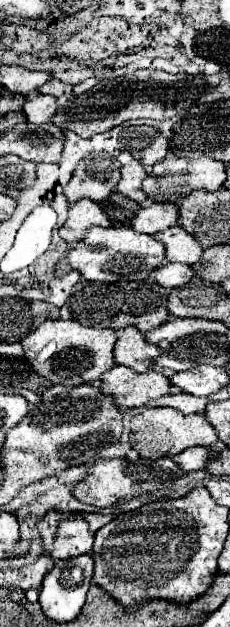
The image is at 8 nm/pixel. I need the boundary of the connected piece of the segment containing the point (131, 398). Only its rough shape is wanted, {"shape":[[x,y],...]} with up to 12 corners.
{"shape":[[113,366],[101,390],[139,408],[171,394],[163,372]]}

